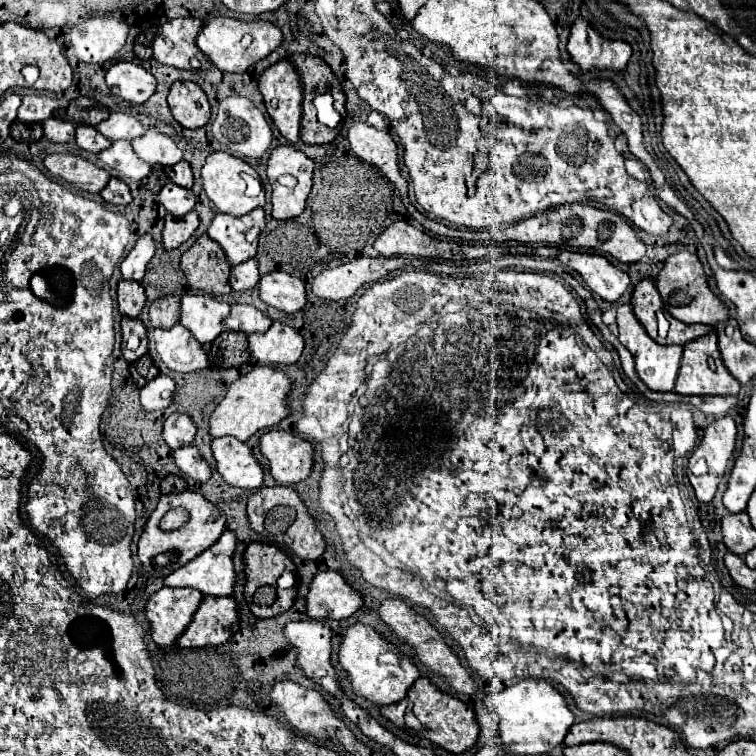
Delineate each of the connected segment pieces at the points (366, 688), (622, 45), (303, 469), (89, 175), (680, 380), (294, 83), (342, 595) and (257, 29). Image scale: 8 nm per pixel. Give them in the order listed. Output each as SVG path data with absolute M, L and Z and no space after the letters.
M355 624L347 628L339 646L339 664L349 672L353 690L379 706L403 700L413 682L419 678L419 668L409 658L403 658L395 644L367 624Z
M577 18L573 24L567 52L569 60L575 62L581 72L613 70L621 74L631 58L631 46L627 42L611 42L603 38L585 18Z
M269 430L261 436L259 446L263 456L269 460L277 484L291 486L311 474L315 454L311 442L285 430Z
M49 154L43 166L57 178L73 184L83 192L101 192L109 182L109 172L75 154Z
M711 332L703 338L697 338L683 346L683 362L677 376L675 392L683 396L737 396L741 390L741 384L725 370L719 348L717 348L717 336Z
M281 60L261 74L259 90L265 98L267 112L279 132L289 142L299 142L303 116L303 84L289 60Z
M337 570L319 572L307 594L307 614L315 620L343 620L363 606L363 598Z
M227 16L213 18L203 26L203 30L197 36L197 46L211 60L211 64L221 72L235 72L235 74L243 74L247 68L269 56L273 50L281 46L281 42L283 42L281 30L267 20L239 22Z

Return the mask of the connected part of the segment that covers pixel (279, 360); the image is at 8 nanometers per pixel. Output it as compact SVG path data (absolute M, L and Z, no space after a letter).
M273 322L263 334L249 334L249 350L263 364L295 364L305 348L303 336L285 322Z

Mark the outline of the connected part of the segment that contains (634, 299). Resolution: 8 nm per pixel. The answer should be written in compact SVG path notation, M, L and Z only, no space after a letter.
M651 278L641 280L631 296L631 306L633 306L633 314L635 318L641 322L641 326L647 330L647 334L653 340L661 340L657 336L657 324L655 324L655 312L663 308L661 296L653 284Z

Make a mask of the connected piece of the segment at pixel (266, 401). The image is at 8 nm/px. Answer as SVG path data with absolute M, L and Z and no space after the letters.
M271 366L253 368L251 372L243 374L237 382L233 382L227 396L217 404L217 408L209 420L209 424L211 424L209 434L213 438L235 436L237 440L247 442L255 432L271 428L291 414L291 410L287 406L289 392L291 392L291 380L283 370L277 370Z

